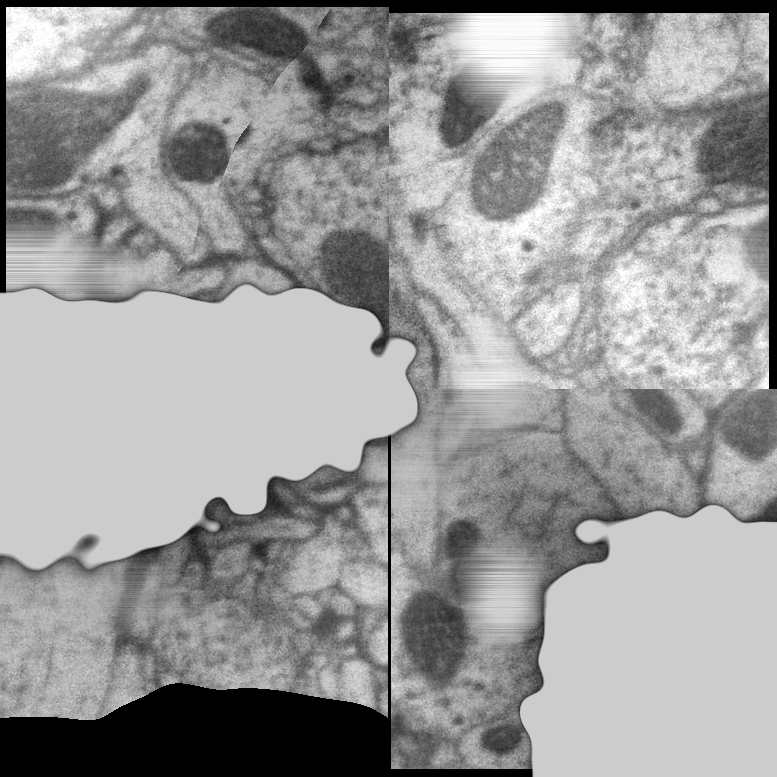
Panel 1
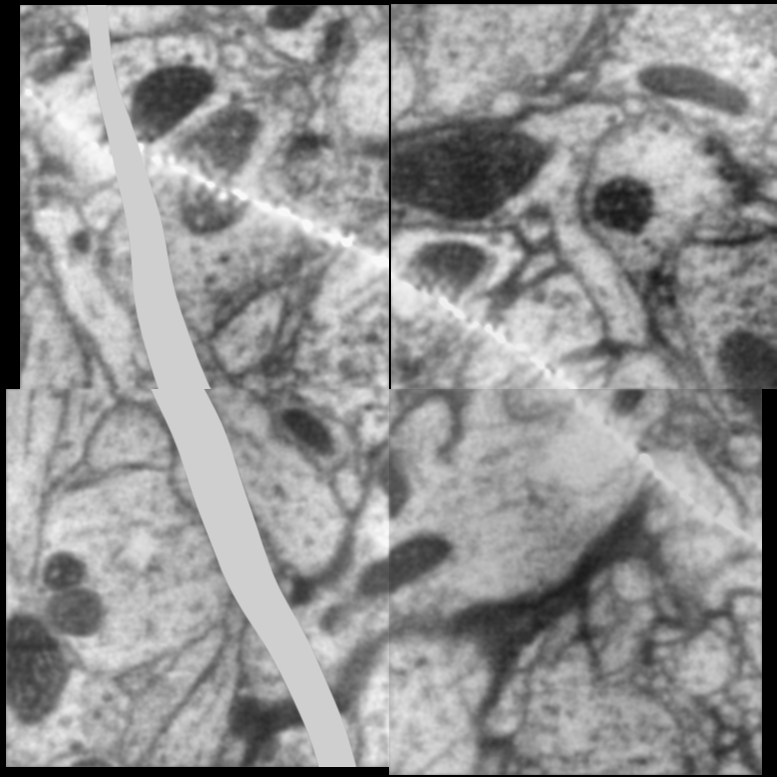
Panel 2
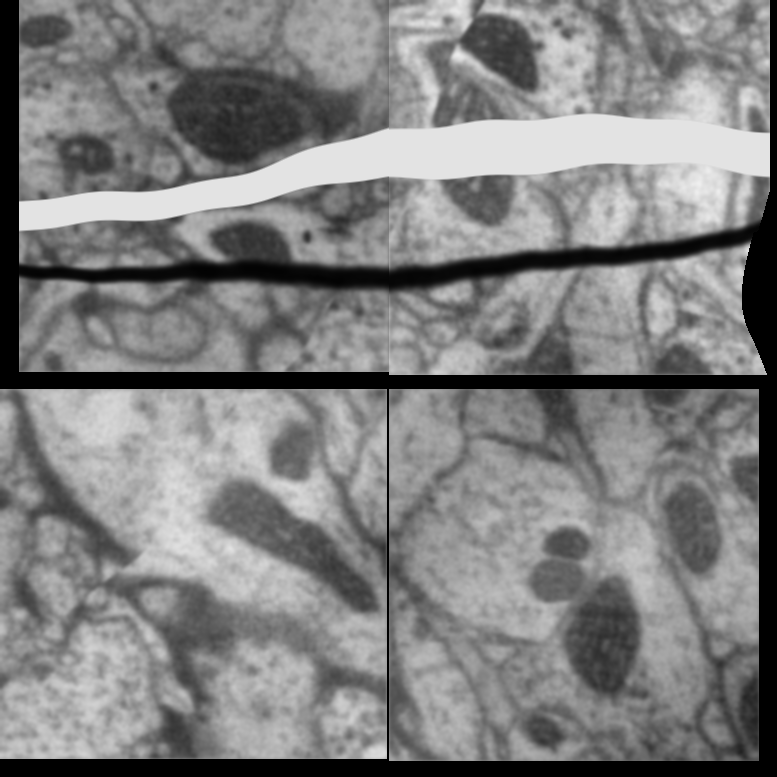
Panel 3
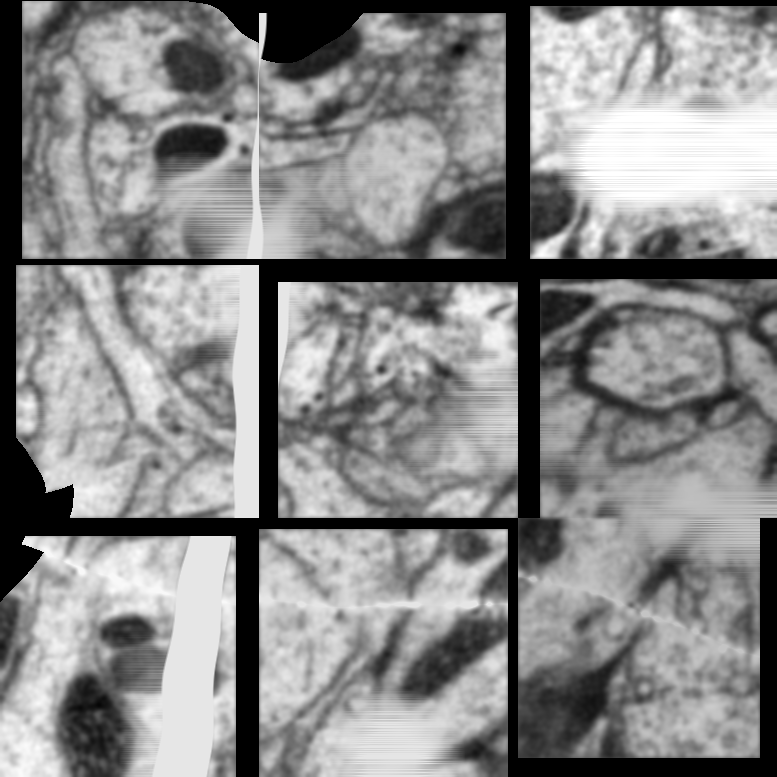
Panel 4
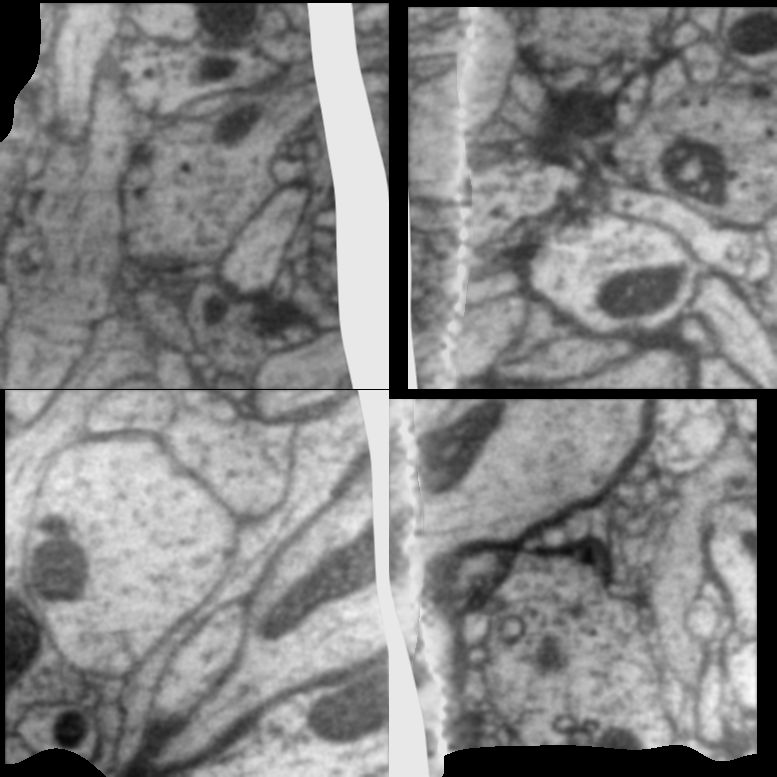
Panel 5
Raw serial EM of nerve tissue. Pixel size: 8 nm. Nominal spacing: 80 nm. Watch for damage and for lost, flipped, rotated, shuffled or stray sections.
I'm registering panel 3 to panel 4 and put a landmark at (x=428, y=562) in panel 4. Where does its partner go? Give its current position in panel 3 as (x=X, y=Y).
(x=333, y=477)

